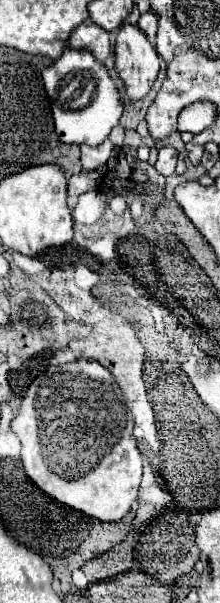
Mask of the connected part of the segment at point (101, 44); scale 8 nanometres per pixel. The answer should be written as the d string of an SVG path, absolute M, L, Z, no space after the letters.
M84 22L82 26L78 26L72 32L68 44L74 50L88 50L88 52L92 52L98 62L104 62L108 58L108 54L110 54L108 32L104 32L94 22Z

